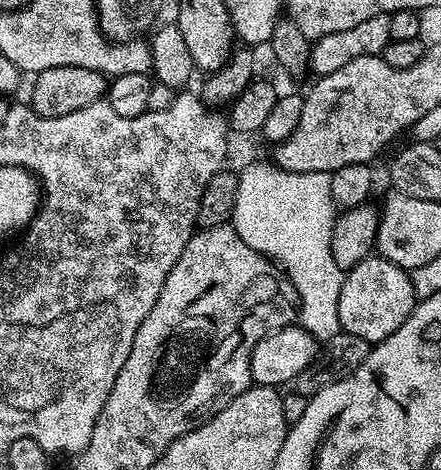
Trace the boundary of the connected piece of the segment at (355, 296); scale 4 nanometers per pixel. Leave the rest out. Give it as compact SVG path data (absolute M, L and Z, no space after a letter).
M365 257L356 267L343 276L340 287L340 323L343 333L360 335L360 339L377 343L388 339L404 319L413 311L416 304L411 274L399 265L393 265L383 257Z

